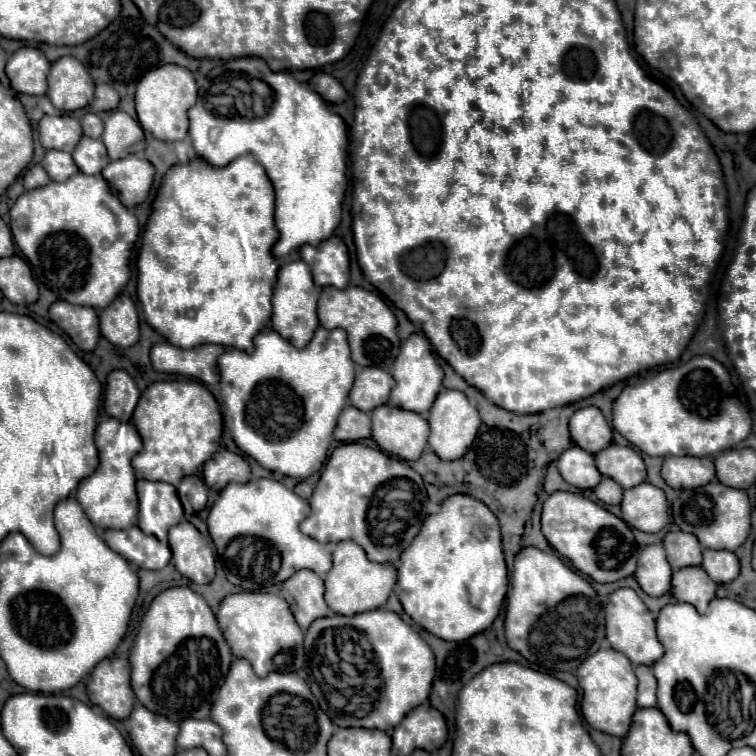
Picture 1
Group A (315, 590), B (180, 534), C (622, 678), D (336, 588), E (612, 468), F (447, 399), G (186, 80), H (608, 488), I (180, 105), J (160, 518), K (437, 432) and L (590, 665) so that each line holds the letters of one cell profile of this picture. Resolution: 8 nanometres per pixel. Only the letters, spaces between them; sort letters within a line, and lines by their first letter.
A
B
C L
D
E
F K
G I
H
J

